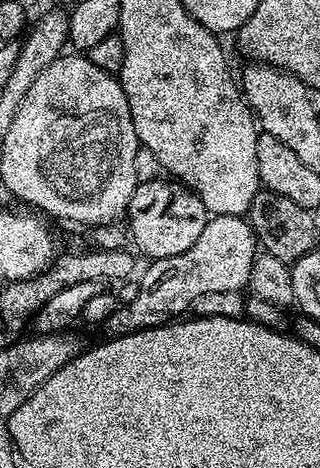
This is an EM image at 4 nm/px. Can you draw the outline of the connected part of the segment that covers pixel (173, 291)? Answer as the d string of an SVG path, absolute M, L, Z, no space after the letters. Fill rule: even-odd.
M210 215L199 238L195 238L193 245L183 250L183 254L150 263L150 268L139 276L138 296L131 303L117 307L115 314L105 320L104 331L109 331L108 335L114 337L126 336L143 328L155 328L162 318L177 318L188 313L193 300L203 298L203 294L215 294L215 290L241 292L249 283L258 255L259 241L245 216Z

